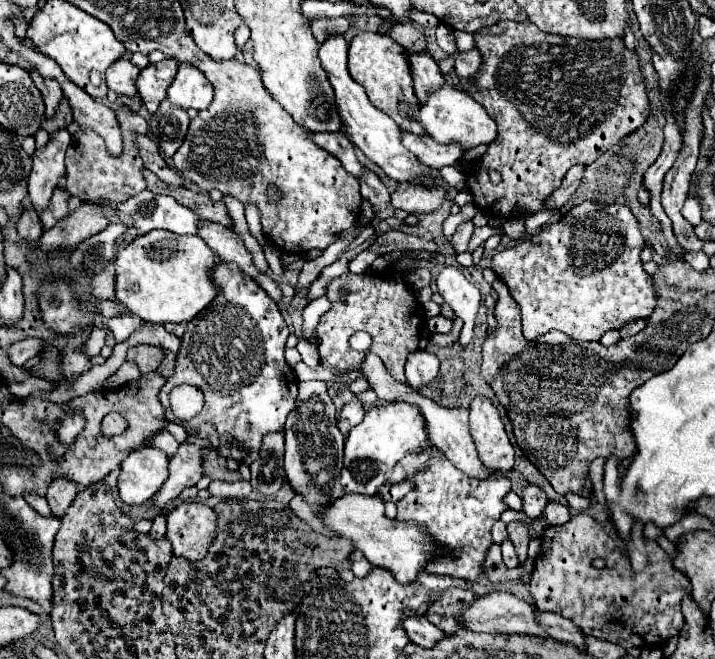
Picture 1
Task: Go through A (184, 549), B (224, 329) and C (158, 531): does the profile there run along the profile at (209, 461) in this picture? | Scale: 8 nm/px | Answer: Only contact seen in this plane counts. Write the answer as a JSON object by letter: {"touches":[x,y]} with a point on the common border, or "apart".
{"A":"apart","B":{"touches":[220,455]},"C":"apart"}

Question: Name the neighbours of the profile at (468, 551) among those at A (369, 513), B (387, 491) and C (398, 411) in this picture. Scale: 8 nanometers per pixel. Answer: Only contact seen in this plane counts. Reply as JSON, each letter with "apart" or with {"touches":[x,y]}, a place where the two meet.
{"A":{"touches":[430,537]},"B":{"touches":[408,492]},"C":{"touches":[426,462]}}

